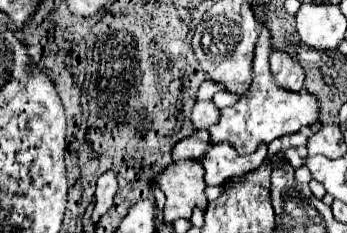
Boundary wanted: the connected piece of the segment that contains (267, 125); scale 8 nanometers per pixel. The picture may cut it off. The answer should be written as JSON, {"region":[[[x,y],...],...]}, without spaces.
{"region":[[[262,27],[260,37],[256,43],[256,57],[254,57],[254,79],[250,89],[236,101],[234,107],[220,109],[220,121],[212,125],[210,131],[210,145],[228,141],[240,155],[248,155],[256,151],[260,143],[270,143],[282,135],[296,133],[302,125],[312,125],[318,121],[318,101],[314,95],[300,91],[292,93],[280,89],[270,79],[270,65],[268,65],[270,45],[268,45],[268,31]]]}

